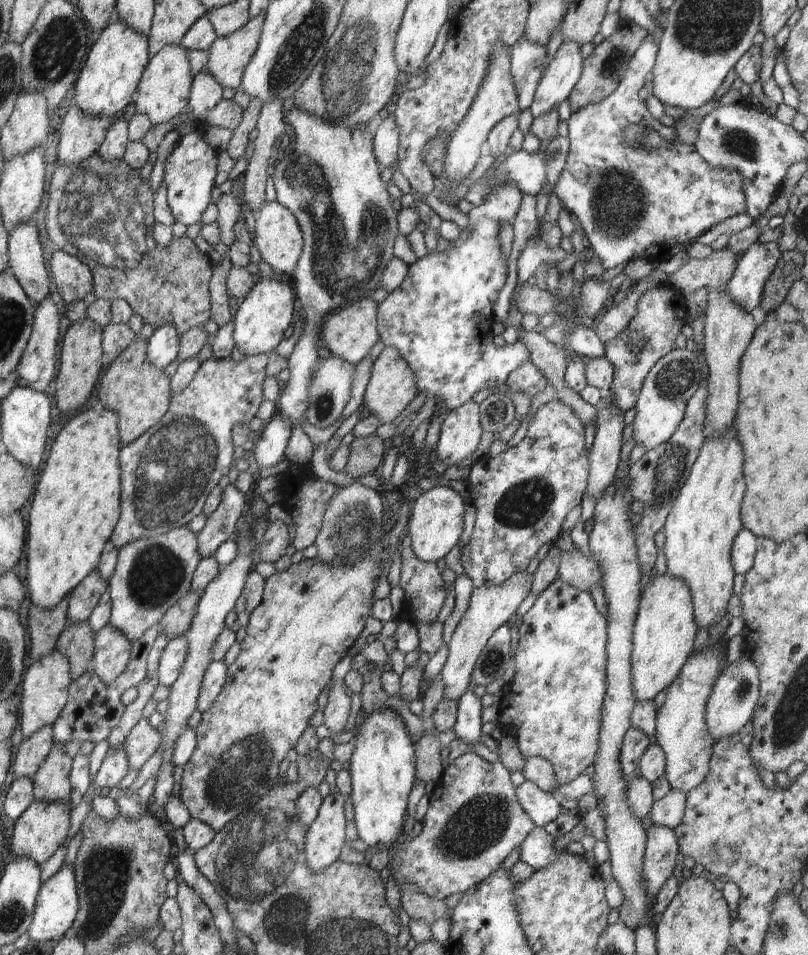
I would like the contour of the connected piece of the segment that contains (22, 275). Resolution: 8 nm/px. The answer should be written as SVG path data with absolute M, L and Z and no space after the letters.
M33 221L9 233L7 251L12 274L34 306L38 306L49 295L50 278Z

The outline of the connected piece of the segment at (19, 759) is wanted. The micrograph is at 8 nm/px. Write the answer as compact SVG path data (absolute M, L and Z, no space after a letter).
M46 725L32 736L23 738L16 756L14 756L14 774L17 777L28 777L36 774L40 763L48 756L56 744L52 725Z

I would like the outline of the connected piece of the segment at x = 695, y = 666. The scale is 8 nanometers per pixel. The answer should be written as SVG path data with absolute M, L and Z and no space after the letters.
M724 636L717 643L711 643L709 641L707 645L688 656L678 676L668 685L666 699L660 709L657 710L654 735L656 736L656 743L665 752L664 776L668 779L671 788L674 790L687 793L689 790L696 788L706 778L709 771L709 762L713 753L714 742L706 722L705 712L712 687L722 674L724 666L727 666L725 659L727 658L728 644L726 644L725 655L722 640L724 640Z

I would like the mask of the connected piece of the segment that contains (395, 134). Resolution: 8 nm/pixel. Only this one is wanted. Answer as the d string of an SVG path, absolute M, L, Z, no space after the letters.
M389 114L382 123L373 130L373 151L382 168L391 166L395 169L399 149L399 132L394 114Z

